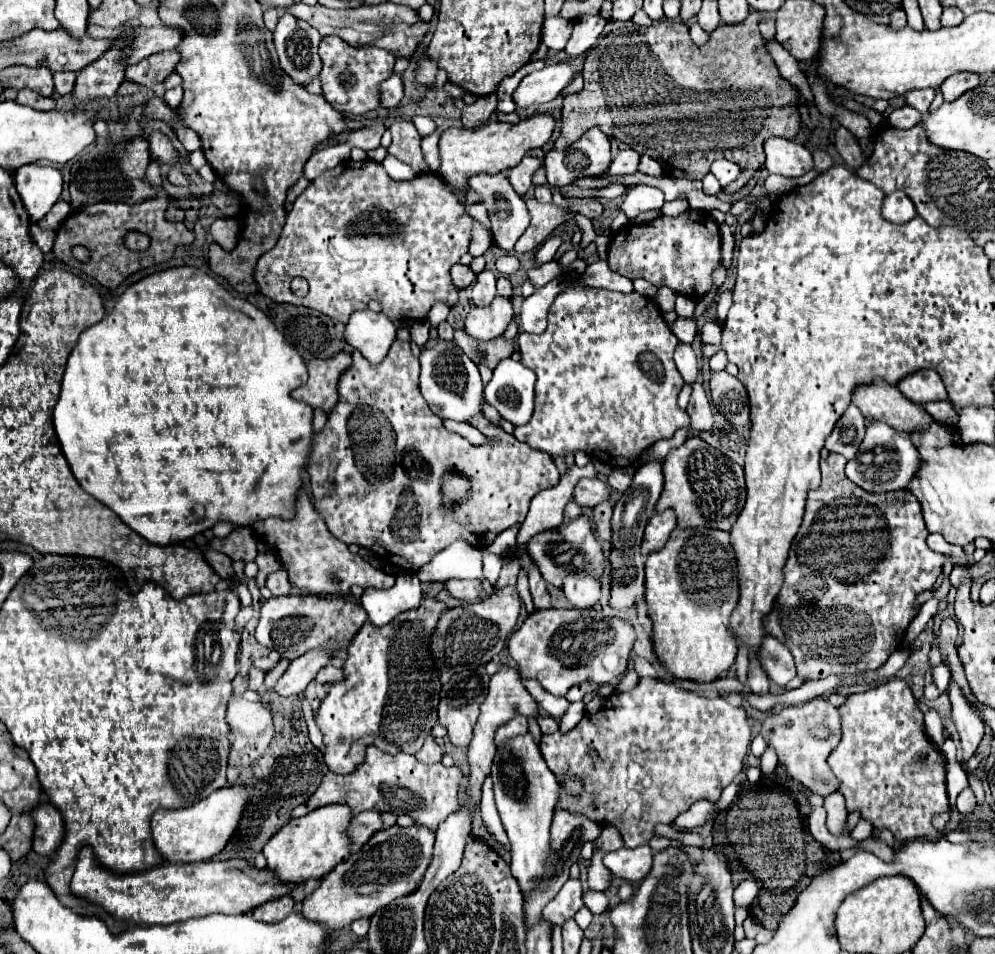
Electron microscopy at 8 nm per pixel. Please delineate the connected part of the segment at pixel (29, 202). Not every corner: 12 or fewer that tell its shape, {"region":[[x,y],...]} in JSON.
{"region":[[26,164],[14,174],[32,222],[60,200],[62,174]]}

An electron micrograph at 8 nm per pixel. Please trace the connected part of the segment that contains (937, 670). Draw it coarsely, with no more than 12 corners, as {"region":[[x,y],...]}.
{"region":[[946,666],[932,668],[932,680],[944,694],[950,682]]}

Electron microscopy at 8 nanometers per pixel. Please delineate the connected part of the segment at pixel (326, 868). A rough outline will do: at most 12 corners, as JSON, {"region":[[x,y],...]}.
{"region":[[328,804],[288,820],[268,868],[300,884],[350,856],[356,814]]}

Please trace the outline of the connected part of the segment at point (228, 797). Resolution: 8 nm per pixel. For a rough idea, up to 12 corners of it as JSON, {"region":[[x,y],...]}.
{"region":[[250,786],[158,810],[152,836],[170,864],[210,860],[238,830]]}

